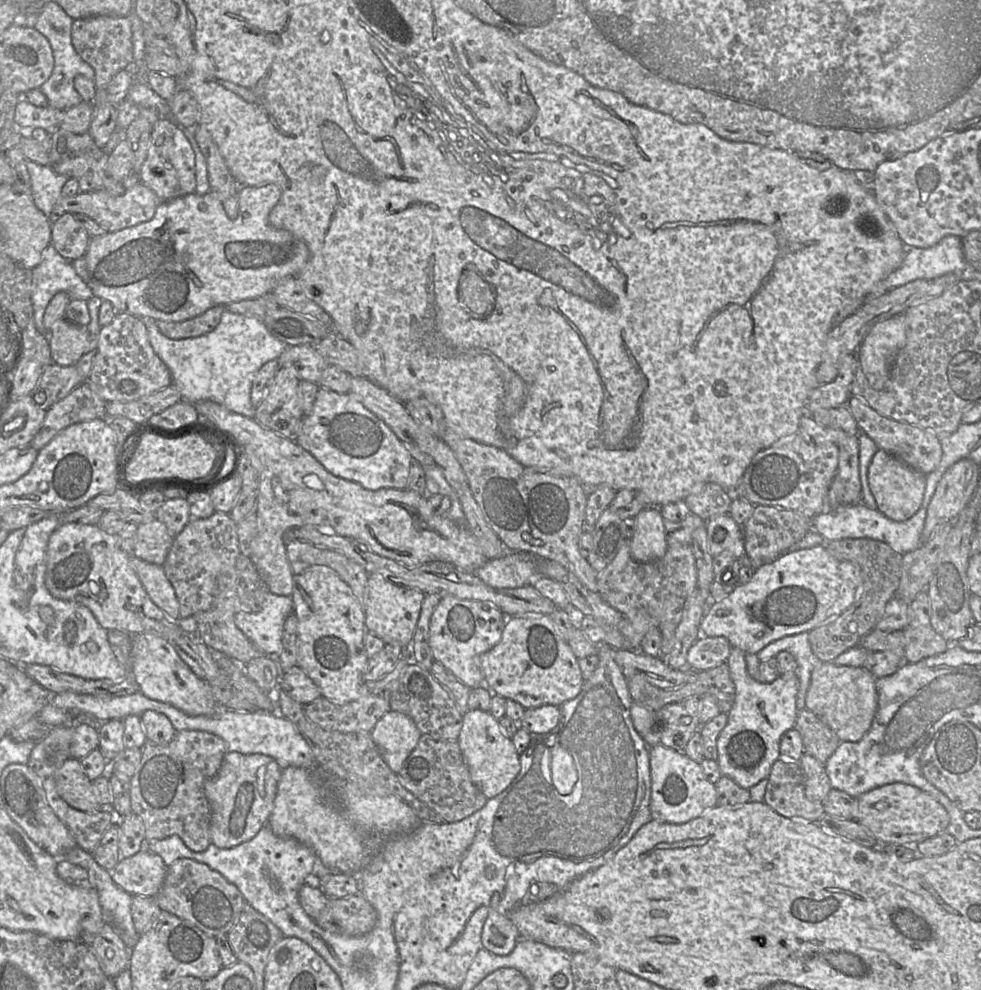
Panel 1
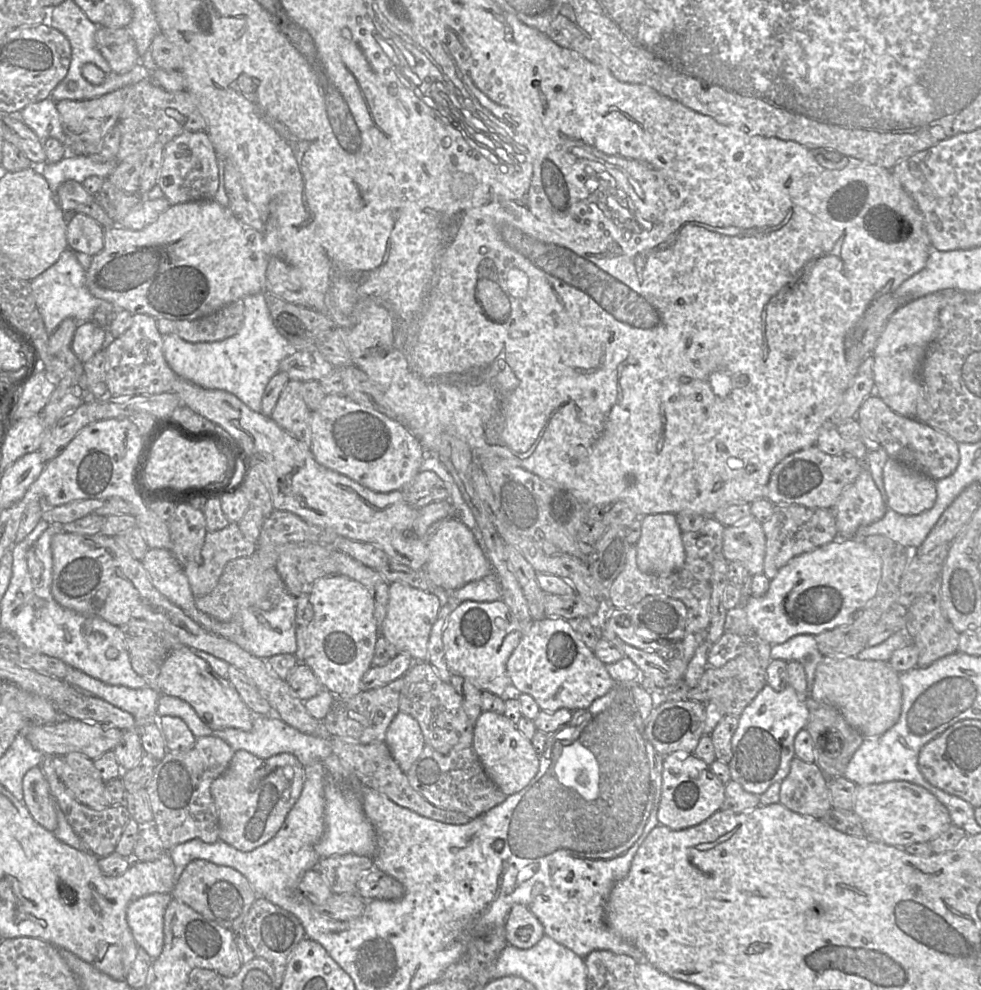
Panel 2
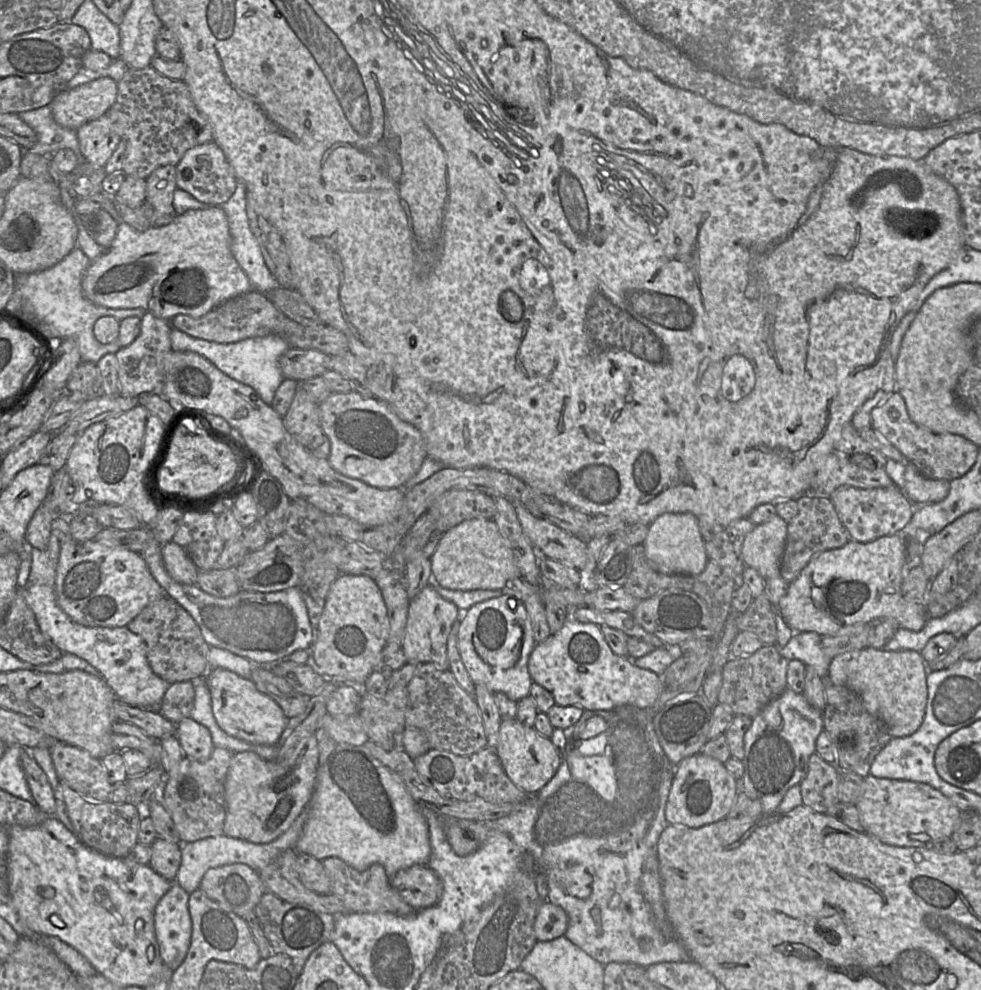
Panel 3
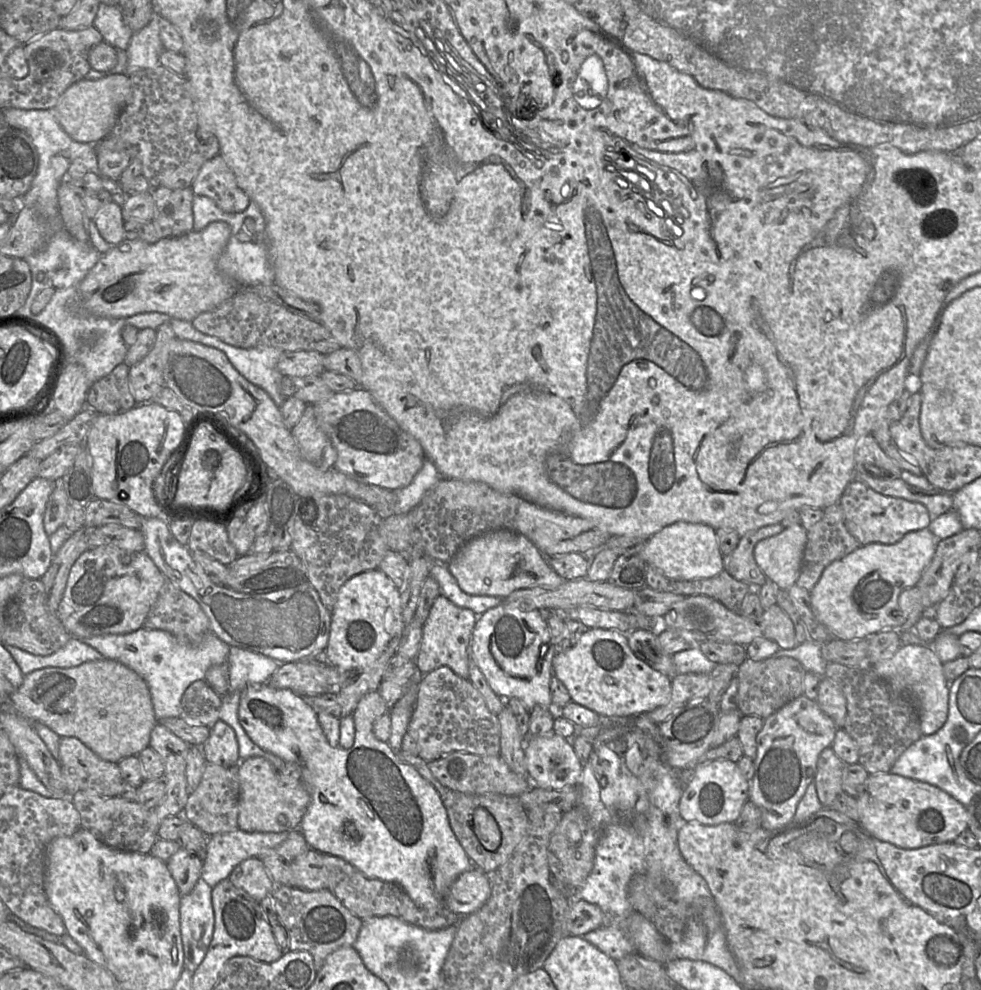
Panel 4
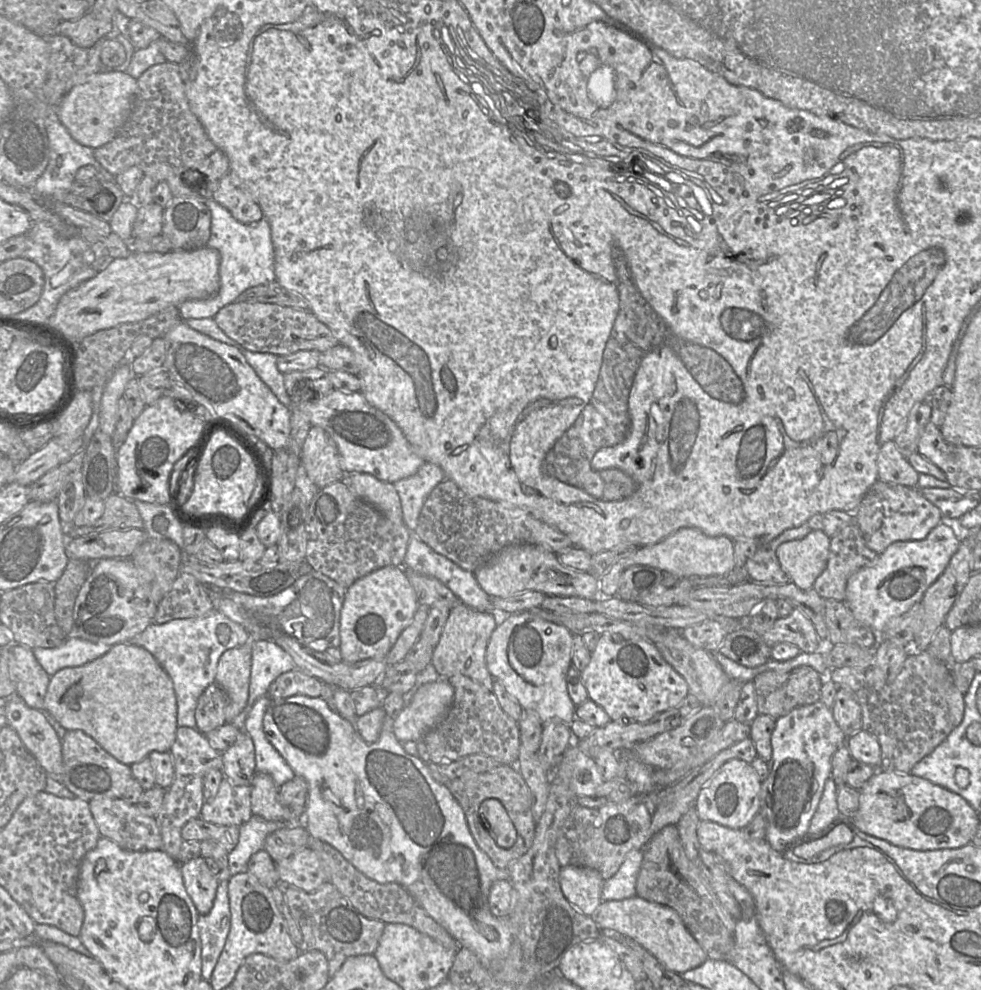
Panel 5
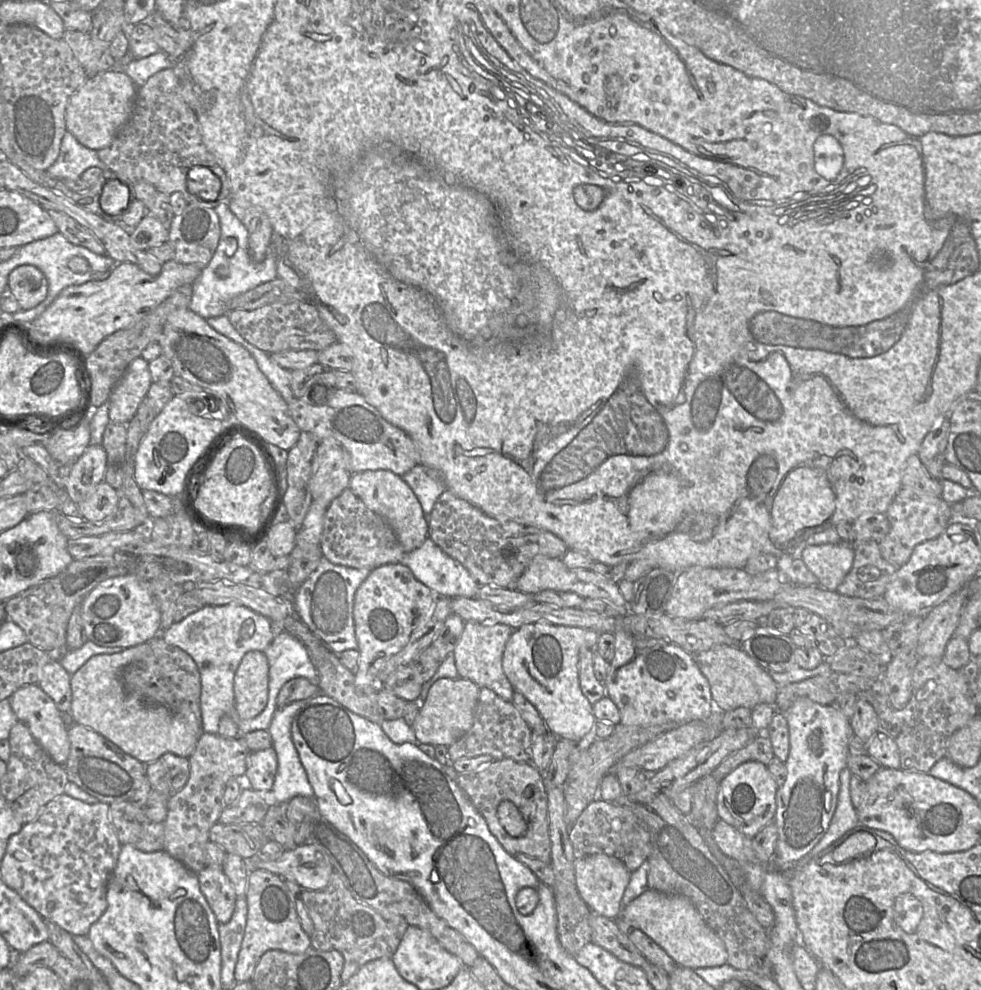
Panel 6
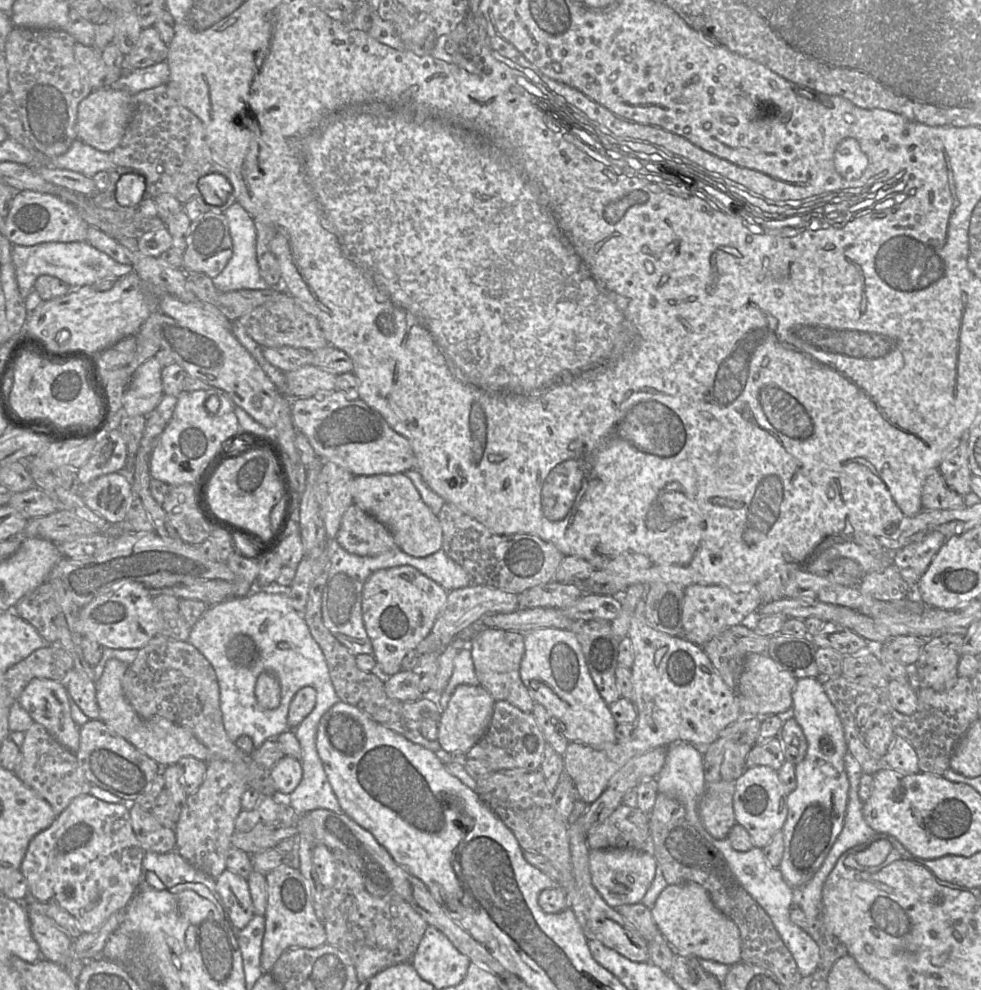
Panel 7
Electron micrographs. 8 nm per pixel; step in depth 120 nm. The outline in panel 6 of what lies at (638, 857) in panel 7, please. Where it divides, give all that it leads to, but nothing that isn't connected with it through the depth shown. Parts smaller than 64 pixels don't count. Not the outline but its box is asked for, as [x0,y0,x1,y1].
[575,854,631,919]

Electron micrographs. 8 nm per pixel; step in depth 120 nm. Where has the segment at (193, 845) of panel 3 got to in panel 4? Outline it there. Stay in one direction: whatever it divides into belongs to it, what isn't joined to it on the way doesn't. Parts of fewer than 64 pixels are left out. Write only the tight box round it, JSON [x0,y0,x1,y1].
[201,829,290,887]

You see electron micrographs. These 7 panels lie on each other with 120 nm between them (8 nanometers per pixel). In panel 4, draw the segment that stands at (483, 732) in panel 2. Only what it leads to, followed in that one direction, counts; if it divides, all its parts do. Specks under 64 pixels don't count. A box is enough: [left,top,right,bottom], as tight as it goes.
[524,734,583,789]

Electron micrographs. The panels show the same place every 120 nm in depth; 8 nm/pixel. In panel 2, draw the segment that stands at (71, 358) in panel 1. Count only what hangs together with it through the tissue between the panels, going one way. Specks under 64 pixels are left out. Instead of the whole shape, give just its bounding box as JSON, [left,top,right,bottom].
[71,321,106,363]

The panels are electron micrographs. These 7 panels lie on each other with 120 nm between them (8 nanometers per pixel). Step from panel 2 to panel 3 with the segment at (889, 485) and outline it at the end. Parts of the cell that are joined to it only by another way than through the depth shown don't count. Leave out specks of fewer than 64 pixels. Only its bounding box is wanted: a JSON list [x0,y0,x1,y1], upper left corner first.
[903,464,950,503]

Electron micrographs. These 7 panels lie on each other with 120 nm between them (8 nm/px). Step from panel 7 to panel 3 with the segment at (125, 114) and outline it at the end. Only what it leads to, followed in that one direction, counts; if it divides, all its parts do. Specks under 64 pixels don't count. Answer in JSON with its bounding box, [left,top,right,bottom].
[50,77,117,131]

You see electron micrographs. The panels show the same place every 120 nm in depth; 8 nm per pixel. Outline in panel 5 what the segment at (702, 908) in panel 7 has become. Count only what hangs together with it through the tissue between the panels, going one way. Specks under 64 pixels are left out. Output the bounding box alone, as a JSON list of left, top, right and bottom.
[591,896,708,974]

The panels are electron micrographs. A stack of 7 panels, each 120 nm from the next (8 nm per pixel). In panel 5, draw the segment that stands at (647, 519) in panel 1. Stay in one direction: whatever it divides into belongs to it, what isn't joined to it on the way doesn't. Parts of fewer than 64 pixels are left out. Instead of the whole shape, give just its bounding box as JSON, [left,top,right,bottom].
[619,528,736,577]

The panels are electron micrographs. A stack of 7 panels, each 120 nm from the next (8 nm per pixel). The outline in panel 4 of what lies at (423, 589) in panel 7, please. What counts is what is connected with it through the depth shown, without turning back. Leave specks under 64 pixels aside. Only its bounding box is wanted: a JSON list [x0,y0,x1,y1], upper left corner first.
[324,569,404,672]

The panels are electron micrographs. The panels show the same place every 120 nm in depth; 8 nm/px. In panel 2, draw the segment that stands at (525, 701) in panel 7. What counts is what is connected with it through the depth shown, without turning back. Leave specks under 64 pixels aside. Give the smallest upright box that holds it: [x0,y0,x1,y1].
[380,582,441,662]

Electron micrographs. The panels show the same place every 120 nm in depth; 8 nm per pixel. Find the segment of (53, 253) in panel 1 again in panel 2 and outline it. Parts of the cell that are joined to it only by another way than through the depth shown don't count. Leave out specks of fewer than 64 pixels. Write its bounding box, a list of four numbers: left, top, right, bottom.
[30,249,123,335]

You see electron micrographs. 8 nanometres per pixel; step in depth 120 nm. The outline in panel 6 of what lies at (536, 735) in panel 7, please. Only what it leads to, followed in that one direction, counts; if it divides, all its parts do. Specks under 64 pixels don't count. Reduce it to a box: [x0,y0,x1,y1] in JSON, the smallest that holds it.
[448,688,532,763]

